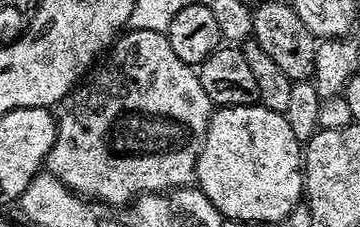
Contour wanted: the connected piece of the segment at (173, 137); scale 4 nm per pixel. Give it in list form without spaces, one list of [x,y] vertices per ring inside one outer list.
[[[141,27],[139,31],[128,30],[116,38],[106,54],[87,72],[82,82],[63,98],[62,103],[58,104],[55,144],[45,160],[46,170],[58,176],[72,191],[108,205],[127,205],[140,195],[162,193],[168,189],[188,186],[195,178],[195,158],[203,148],[203,138],[207,132],[207,123],[211,119],[212,110],[211,99],[205,93],[205,89],[201,89],[198,70],[192,64],[181,61],[177,53],[173,53],[173,45],[169,45],[162,30],[149,27]]]

